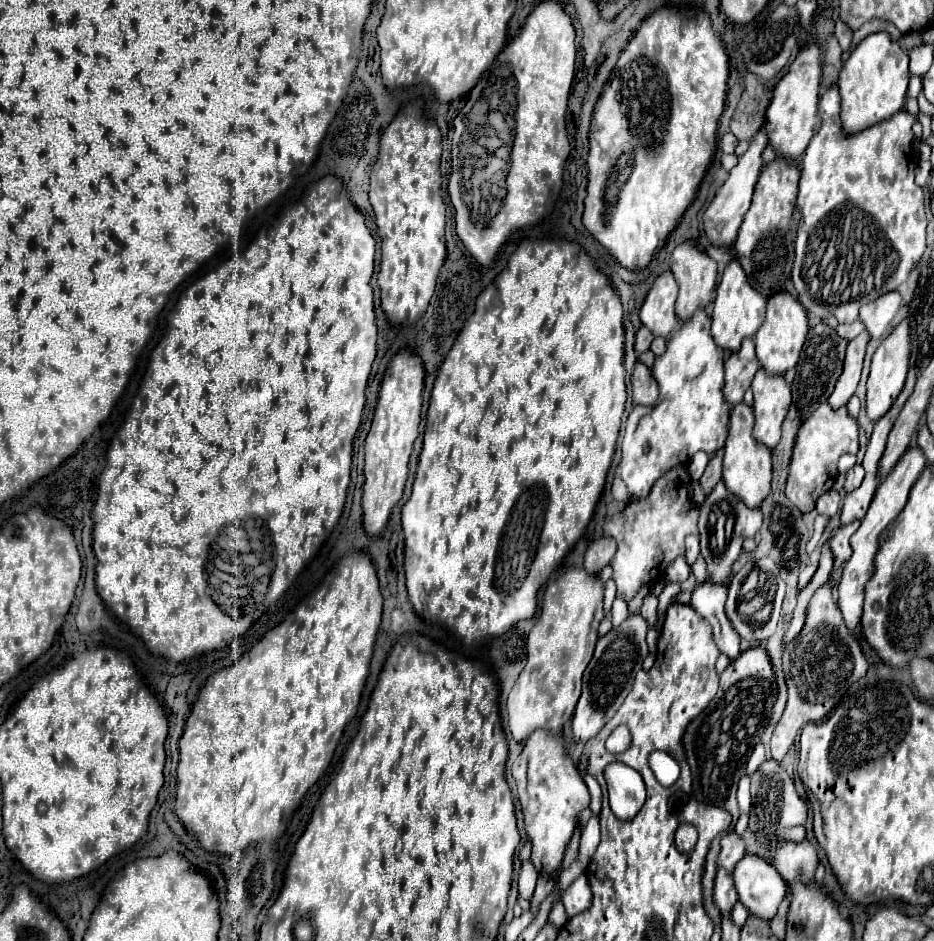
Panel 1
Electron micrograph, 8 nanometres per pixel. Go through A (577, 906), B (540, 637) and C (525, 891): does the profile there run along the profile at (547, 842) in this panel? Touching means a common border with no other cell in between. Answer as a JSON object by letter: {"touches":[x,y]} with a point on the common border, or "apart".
{"A":"apart","B":{"touches":[544,729]},"C":{"touches":[534,866]}}

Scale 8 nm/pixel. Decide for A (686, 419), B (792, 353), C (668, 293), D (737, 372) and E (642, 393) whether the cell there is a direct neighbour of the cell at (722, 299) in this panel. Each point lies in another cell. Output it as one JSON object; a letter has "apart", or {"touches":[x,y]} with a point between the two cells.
{"A":{"touches":[714,340]},"B":{"touches":[763,321]},"C":"apart","D":{"touches":[741,343]},"E":"apart"}

